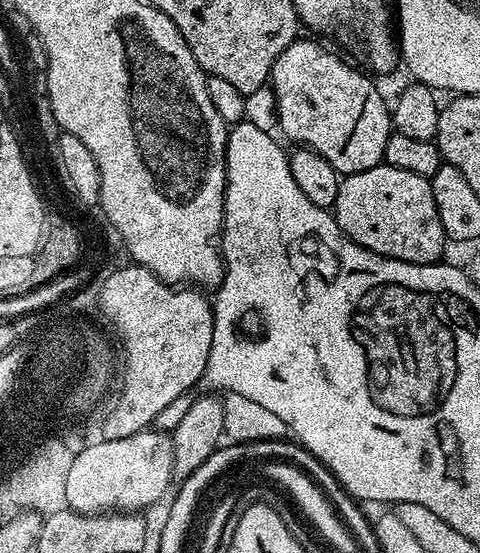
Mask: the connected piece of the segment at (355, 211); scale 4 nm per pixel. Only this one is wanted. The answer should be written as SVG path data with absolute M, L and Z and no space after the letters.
M381 164L366 172L343 175L340 178L334 213L344 235L370 252L378 252L387 258L410 264L430 264L441 261L445 257L446 239L442 220L438 220L438 208L434 204L432 183L422 176L414 176L414 172L405 172L403 168Z

